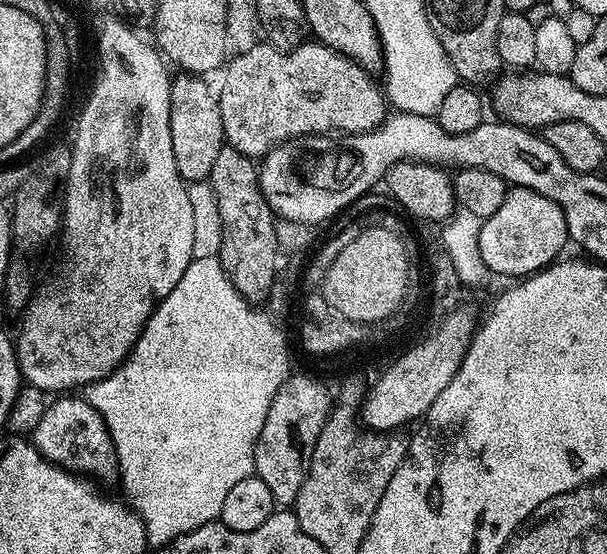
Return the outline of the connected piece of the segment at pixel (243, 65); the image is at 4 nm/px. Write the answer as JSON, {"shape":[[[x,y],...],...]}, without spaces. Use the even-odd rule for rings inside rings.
{"shape":[[[263,40],[248,51],[236,53],[234,57],[226,63],[227,75],[223,78],[223,87],[218,87],[217,90],[223,137],[226,145],[250,158],[262,159],[275,146],[309,134],[363,134],[380,126],[389,113],[389,103],[380,83],[378,86],[371,79],[374,77],[362,70],[352,58],[346,58],[341,52],[318,40],[304,40],[291,50],[279,50]]]}

